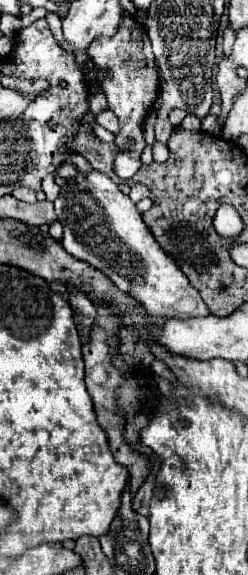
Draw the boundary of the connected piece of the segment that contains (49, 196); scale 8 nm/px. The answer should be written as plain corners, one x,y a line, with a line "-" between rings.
47,175
42,181
42,189
45,192
46,200
54,202
60,193
60,187
55,183
53,175

